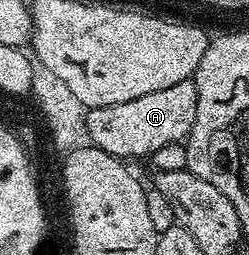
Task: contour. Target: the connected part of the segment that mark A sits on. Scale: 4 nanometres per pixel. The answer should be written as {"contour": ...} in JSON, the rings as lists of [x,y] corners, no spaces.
{"contour":[[[189,79],[174,83],[174,87],[165,87],[162,91],[150,91],[150,95],[138,95],[138,99],[130,99],[126,103],[88,109],[85,121],[91,144],[97,149],[121,159],[148,159],[154,151],[158,151],[158,147],[166,147],[166,143],[183,142],[194,127],[197,111],[196,82]]]}

